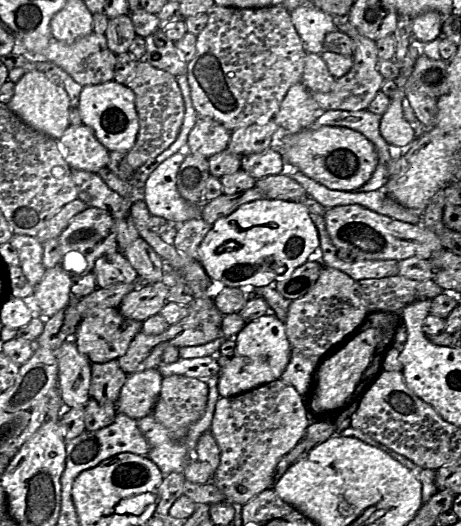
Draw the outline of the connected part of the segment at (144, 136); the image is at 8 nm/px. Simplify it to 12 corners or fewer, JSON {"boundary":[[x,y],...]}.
{"boundary":[[137,62],[127,86],[139,130],[136,170],[176,140],[185,105],[176,77]]}

